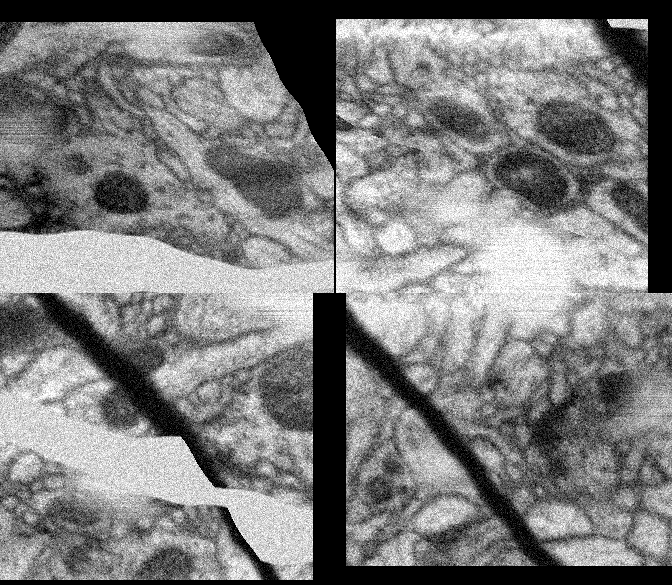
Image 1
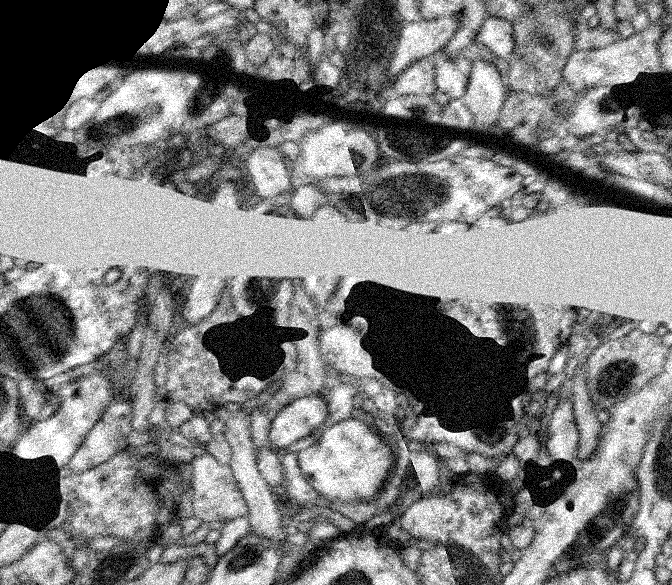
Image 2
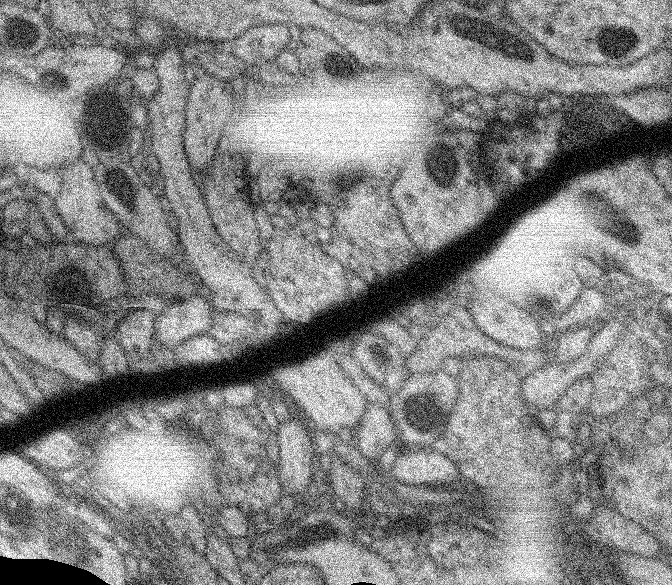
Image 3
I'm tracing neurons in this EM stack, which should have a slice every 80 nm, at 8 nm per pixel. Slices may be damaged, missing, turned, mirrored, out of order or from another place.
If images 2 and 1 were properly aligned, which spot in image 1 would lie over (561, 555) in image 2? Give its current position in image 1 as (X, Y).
(189, 355)

